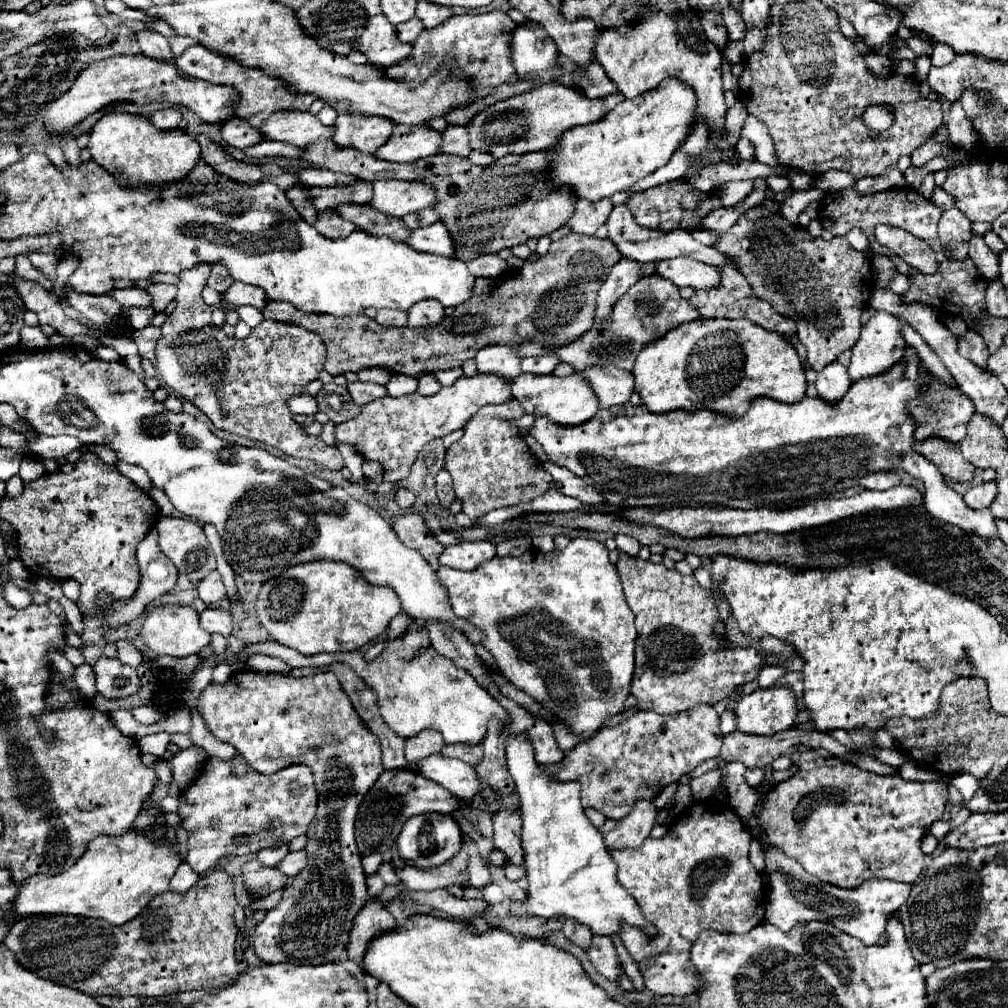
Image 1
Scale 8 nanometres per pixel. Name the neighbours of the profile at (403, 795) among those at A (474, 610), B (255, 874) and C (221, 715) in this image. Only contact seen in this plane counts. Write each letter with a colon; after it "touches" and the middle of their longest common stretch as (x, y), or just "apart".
A: apart
B: apart
C: touches (357, 812)

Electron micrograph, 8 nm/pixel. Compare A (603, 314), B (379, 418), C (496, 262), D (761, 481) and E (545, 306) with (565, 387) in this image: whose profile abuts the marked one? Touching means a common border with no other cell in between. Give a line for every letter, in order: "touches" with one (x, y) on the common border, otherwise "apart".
A: apart
B: touches (510, 390)
C: apart
D: touches (566, 425)
E: apart

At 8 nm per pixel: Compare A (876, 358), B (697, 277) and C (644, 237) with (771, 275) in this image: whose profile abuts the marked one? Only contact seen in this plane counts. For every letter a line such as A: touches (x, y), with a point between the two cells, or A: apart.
A: touches (858, 339)
B: apart
C: touches (727, 254)

